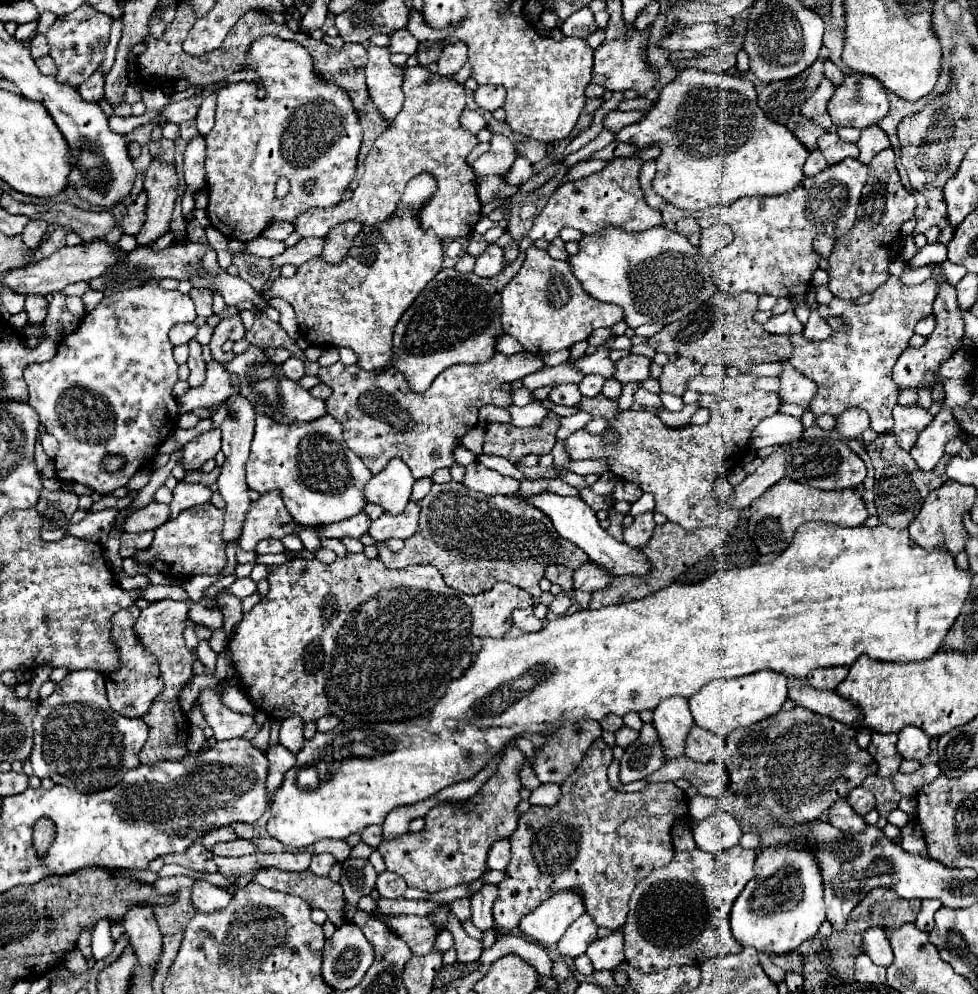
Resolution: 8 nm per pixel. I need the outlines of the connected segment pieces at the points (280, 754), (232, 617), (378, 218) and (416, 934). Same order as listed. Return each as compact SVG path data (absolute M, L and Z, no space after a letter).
M278 745L276 747L270 747L268 753L266 753L266 757L268 757L268 763L270 763L270 767L268 767L268 779L266 779L266 795L268 795L268 805L270 805L274 793L282 785L284 775L294 765L296 757L294 755L288 755L288 751L284 751Z
M222 591L218 593L218 601L224 605L222 607L222 613L224 613L224 633L226 633L226 637L232 637L232 633L238 629L240 619L242 619L242 603L234 595L222 593Z
M406 67L404 75L404 107L372 145L366 157L364 177L350 201L329 208L314 208L300 215L296 221L296 233L302 237L323 237L334 225L346 221L360 221L366 227L380 229L396 209L404 195L406 183L420 175L430 173L436 179L436 193L420 207L418 221L422 229L434 229L440 239L460 239L472 233L480 219L480 199L476 193L476 175L466 163L466 155L478 143L476 135L460 125L460 113L464 111L464 87L450 77L430 73L426 67Z
M378 911L370 913L374 919L386 923L410 949L414 955L428 955L436 941L436 927L430 927L428 917L418 915L404 915L404 917L386 917Z

